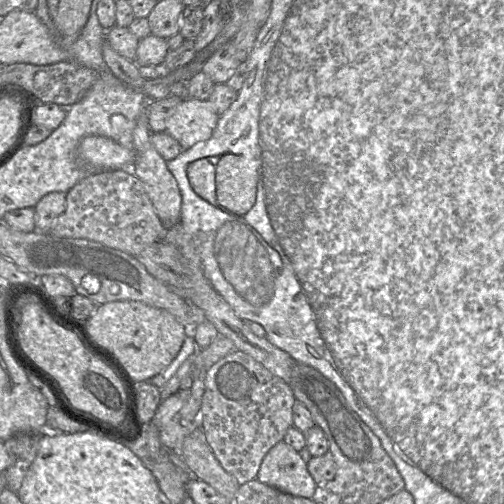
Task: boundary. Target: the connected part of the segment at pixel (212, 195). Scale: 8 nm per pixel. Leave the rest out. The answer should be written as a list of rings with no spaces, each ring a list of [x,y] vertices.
[[[207,157],[192,162],[187,168],[187,177],[193,191],[215,207],[219,207],[214,174],[218,164],[219,161],[213,157]]]

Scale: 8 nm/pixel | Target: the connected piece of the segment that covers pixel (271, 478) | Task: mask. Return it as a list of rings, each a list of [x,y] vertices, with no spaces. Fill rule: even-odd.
[[[282,440],[265,455],[256,479],[282,492],[312,498],[317,484],[308,471],[307,457]]]

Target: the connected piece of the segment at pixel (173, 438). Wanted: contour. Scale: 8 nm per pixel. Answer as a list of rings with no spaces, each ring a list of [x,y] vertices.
[[[180,389],[162,401],[153,418],[159,430],[160,442],[178,455],[184,439],[199,427],[202,399],[196,399],[190,389]]]

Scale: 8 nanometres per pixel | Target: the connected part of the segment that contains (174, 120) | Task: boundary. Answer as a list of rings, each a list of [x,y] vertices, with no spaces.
[[[185,97],[167,119],[166,132],[185,150],[210,139],[219,116],[207,101]]]

